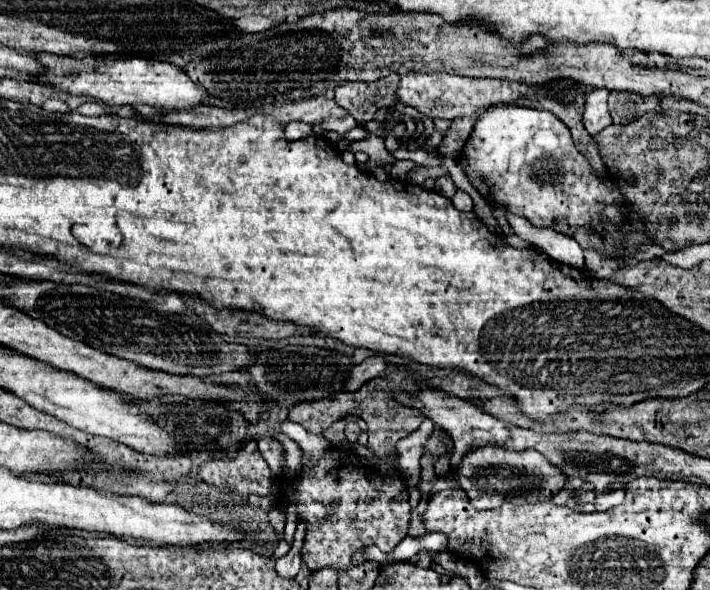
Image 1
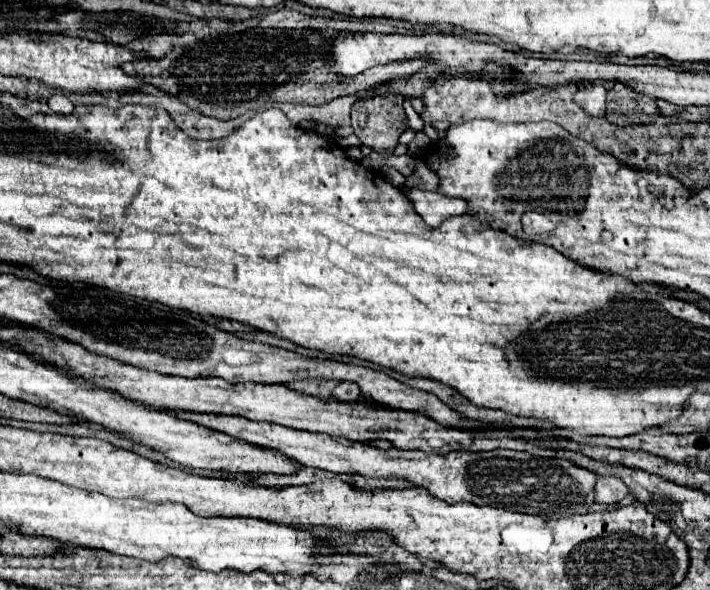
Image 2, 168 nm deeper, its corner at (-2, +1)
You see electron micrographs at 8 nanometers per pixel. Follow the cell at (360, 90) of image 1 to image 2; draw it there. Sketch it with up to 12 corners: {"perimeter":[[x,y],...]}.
{"perimeter":[[403,97],[359,101],[351,127],[379,155],[407,129]]}

